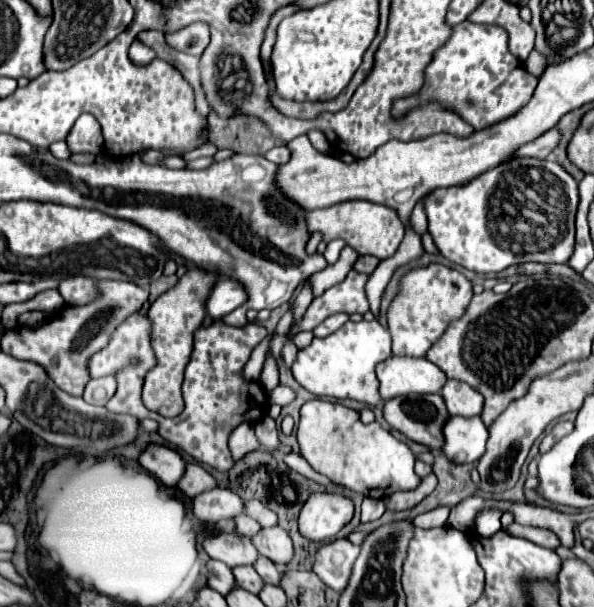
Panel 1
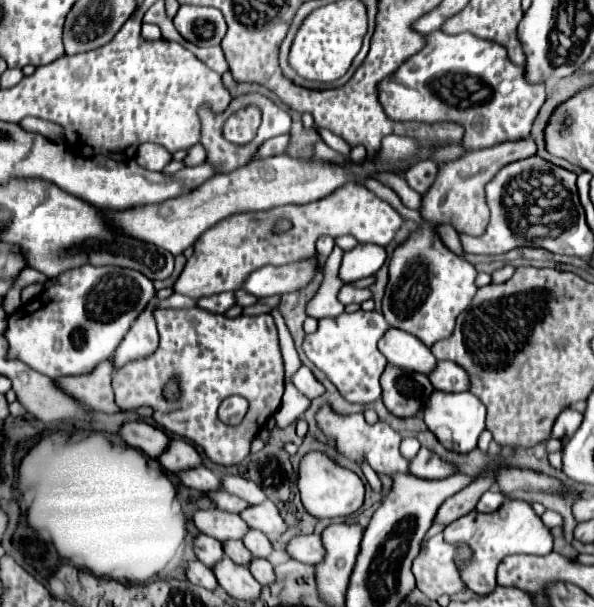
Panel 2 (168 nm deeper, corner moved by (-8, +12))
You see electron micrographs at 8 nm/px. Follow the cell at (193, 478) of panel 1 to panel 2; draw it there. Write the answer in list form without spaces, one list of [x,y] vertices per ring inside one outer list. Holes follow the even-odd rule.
[[[171,440],[169,448],[159,456],[159,462],[163,468],[167,468],[171,472],[183,472],[189,468],[203,466],[199,452],[185,440]]]

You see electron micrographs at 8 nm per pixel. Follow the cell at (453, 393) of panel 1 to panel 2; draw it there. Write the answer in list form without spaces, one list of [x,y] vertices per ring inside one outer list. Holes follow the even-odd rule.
[[[439,362],[437,368],[429,374],[431,384],[443,392],[467,392],[469,390],[469,374],[455,362]]]

